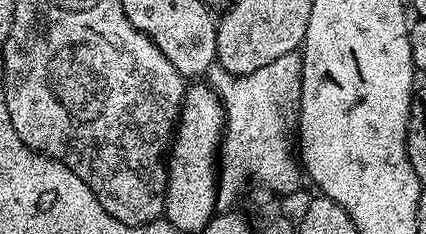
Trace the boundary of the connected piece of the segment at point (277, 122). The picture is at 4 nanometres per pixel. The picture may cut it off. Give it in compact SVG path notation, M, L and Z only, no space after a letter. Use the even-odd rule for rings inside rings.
M287 53L279 57L267 66L245 75L233 75L227 73L219 63L212 63L204 75L205 81L216 91L220 101L224 105L225 133L221 141L218 155L218 183L216 191L216 206L219 211L226 212L233 206L250 188L252 182L256 182L254 188L262 198L274 200L277 196L288 196L296 193L304 181L304 174L294 155L294 140L290 134L294 128L294 121L299 111L301 98L301 68L303 57L298 53Z

